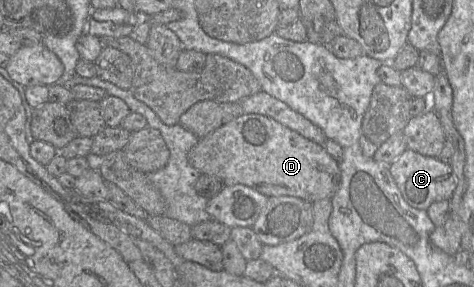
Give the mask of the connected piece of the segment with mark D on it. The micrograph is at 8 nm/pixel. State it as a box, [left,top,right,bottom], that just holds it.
[188,114,341,203]

